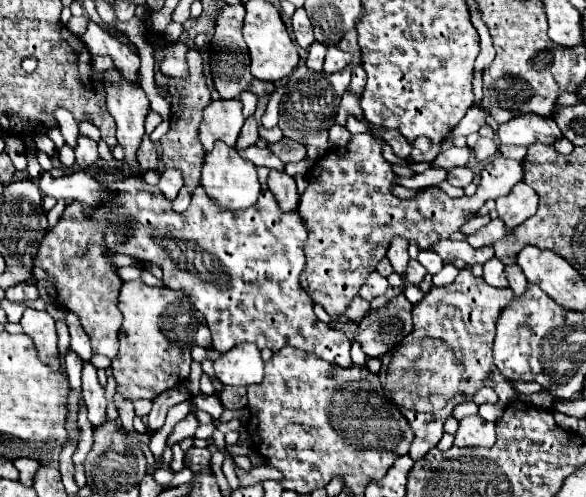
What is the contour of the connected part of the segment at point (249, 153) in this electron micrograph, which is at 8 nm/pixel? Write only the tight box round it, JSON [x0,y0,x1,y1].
[239,145,285,169]

